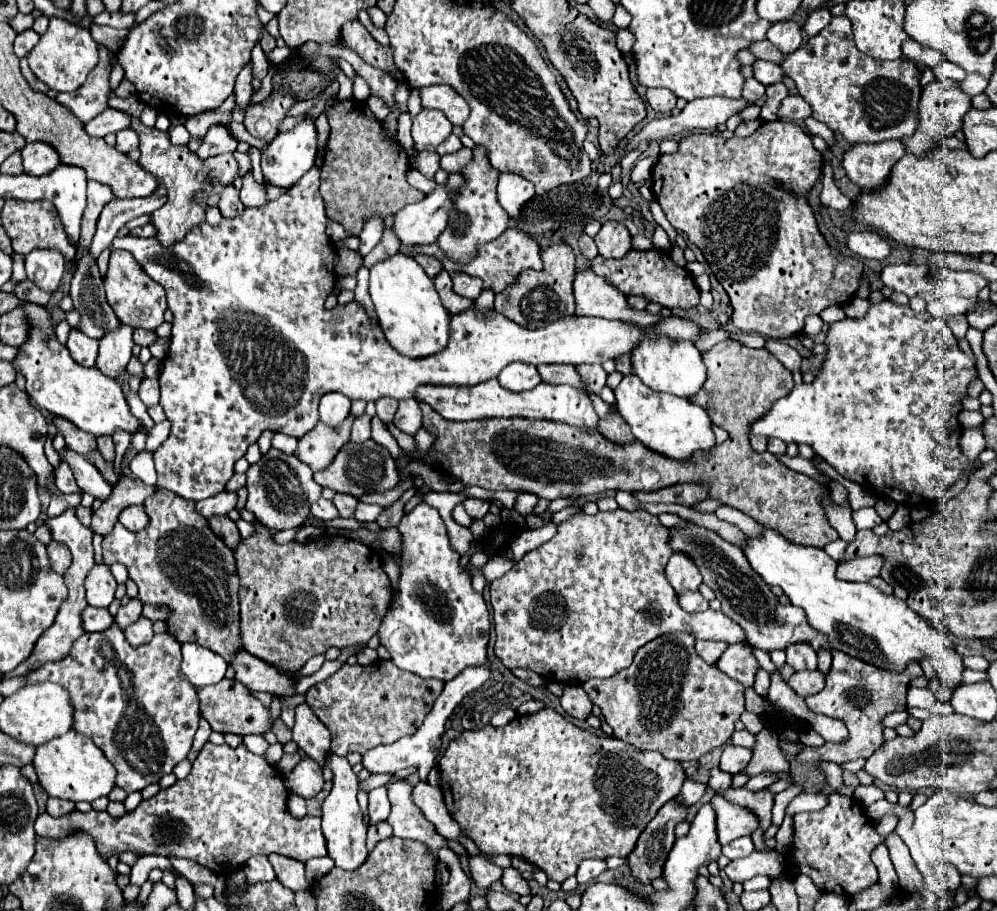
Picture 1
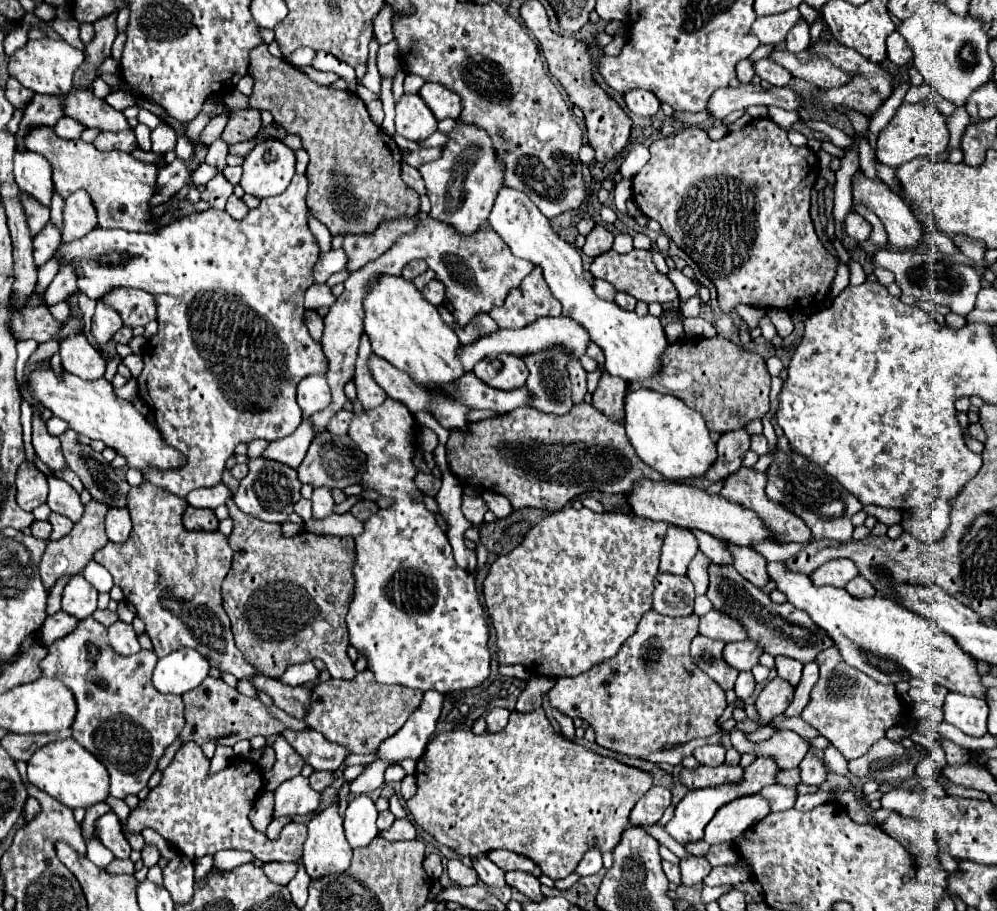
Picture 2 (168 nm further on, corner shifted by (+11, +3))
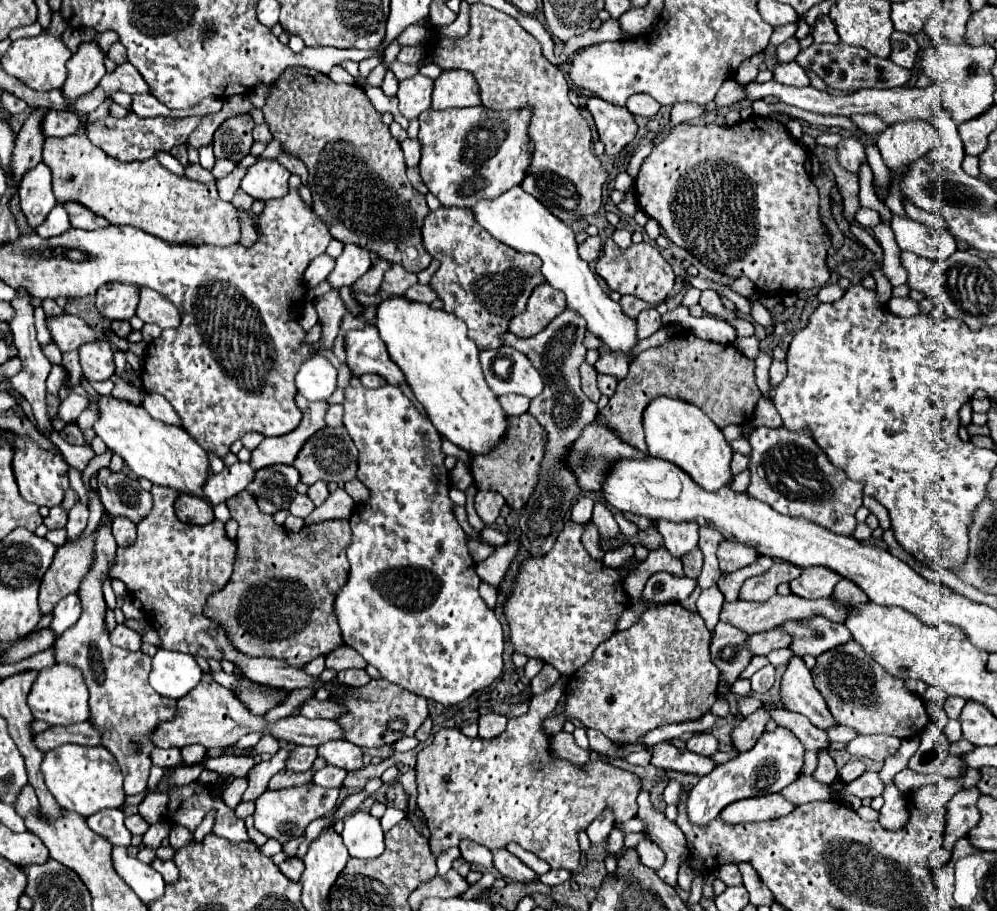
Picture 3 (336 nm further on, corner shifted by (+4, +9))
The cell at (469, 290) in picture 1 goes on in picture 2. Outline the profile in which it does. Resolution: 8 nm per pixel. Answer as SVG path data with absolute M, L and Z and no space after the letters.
M432 280L424 290L422 290L424 298L428 298L428 302L440 306L444 302L444 284L440 280Z

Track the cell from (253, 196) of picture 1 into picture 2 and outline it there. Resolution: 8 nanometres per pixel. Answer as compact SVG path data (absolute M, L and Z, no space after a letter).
M230 196L228 198L228 204L226 204L226 212L230 214L230 216L234 216L234 218L244 218L246 214L248 214L248 206L244 204L244 200L242 198L238 198L238 196Z

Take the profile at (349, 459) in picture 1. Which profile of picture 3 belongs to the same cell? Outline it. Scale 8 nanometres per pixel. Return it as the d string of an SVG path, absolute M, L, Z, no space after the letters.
M341 426L341 428L321 428L317 430L305 444L303 448L299 450L299 456L295 458L295 462L291 464L293 468L299 470L301 474L301 482L311 486L319 480L323 482L349 482L355 478L355 472L357 472L357 448L355 444L351 442L347 430Z

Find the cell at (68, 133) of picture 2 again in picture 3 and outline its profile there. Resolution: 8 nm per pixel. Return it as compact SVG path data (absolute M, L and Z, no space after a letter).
M47 110L43 116L43 124L41 124L41 132L45 138L57 136L69 136L75 134L75 130L79 128L79 116L75 112L65 112L65 110Z

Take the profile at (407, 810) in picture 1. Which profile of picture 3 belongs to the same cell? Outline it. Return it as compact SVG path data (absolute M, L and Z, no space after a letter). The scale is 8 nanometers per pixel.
M387 806L385 814L383 814L383 818L381 818L381 828L383 828L383 832L391 830L403 816L405 816L405 812L401 812L401 810L393 808L393 806Z

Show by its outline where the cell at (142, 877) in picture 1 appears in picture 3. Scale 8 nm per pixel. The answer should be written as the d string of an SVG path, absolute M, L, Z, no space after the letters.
M101 810L87 818L87 824L93 832L105 836L113 846L129 846L131 832L123 824L125 816L121 810Z

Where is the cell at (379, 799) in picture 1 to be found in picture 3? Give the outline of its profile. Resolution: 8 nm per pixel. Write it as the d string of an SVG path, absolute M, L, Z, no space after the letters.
M355 812L347 816L341 836L353 858L375 858L385 850L381 824L369 812Z

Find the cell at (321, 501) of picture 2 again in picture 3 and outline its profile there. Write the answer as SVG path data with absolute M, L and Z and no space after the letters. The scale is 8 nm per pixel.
M317 482L317 484L309 486L309 492L307 492L307 496L311 498L311 502L313 502L315 506L323 504L323 502L325 502L325 498L329 496L329 490L327 490L327 484L323 484L323 482Z

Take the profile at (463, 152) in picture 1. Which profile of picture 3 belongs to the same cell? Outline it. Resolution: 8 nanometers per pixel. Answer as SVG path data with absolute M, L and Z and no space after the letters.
M407 138L405 142L401 142L401 150L405 156L405 164L407 166L417 166L419 158L421 158L421 144L417 140Z

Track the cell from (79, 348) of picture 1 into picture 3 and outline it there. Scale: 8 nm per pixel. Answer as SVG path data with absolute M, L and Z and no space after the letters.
M105 340L83 344L79 348L79 358L83 366L83 376L89 380L109 380L115 374L113 350Z

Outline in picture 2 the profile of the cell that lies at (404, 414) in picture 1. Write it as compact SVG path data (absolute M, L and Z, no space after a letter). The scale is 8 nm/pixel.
M386 398L384 406L378 406L374 410L366 410L362 416L354 416L352 424L350 424L350 438L360 446L362 452L366 452L368 456L368 468L366 468L366 474L364 474L364 480L374 480L372 482L372 488L378 490L382 496L386 498L392 498L394 504L388 508L388 510L378 510L374 516L370 516L366 522L364 522L364 532L356 538L356 566L354 566L354 576L356 576L356 588L354 588L354 598L350 602L350 610L348 610L348 616L346 616L346 624L348 624L348 636L350 636L350 644L358 648L358 652L366 654L368 658L368 668L376 674L376 680L380 684L402 684L402 686L408 686L408 688L418 688L422 692L426 690L438 690L442 694L450 694L454 690L468 690L468 688L474 688L478 684L482 684L488 674L490 674L490 650L486 646L488 642L488 626L486 626L486 620L484 620L484 610L480 606L480 600L478 600L478 592L476 592L476 586L474 586L474 576L462 568L458 568L458 564L454 562L454 556L452 556L452 548L450 548L450 542L446 538L446 532L438 526L436 518L432 512L428 512L422 504L422 492L416 490L412 478L416 476L416 468L412 464L412 456L414 452L418 450L416 448L416 420L414 416L410 414L410 410L398 402L398 400L392 400L392 398Z

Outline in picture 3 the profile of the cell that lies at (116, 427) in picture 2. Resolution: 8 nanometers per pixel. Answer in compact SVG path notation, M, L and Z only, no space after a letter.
M101 396L99 416L93 428L107 448L127 462L135 476L147 478L155 486L169 486L177 492L203 496L203 484L211 474L207 452L181 426L153 420L143 406L117 400L113 396Z

